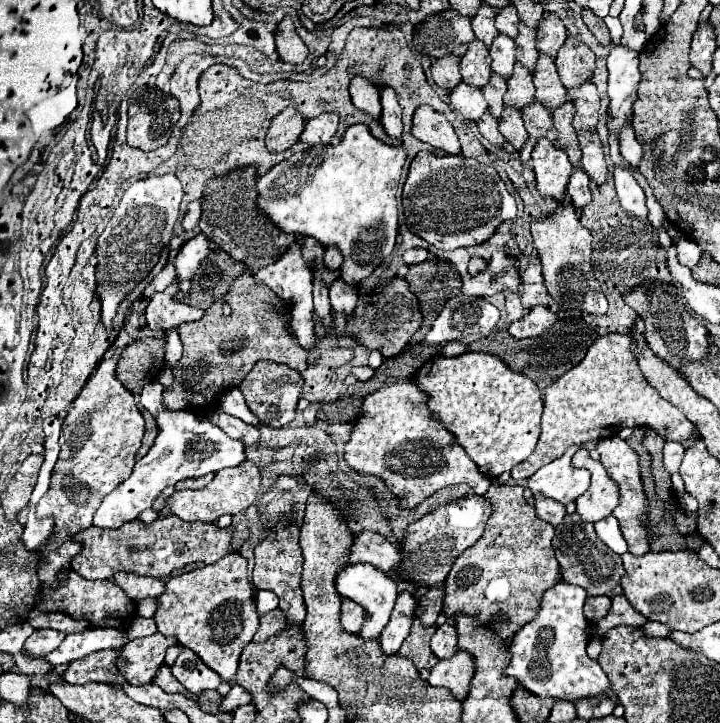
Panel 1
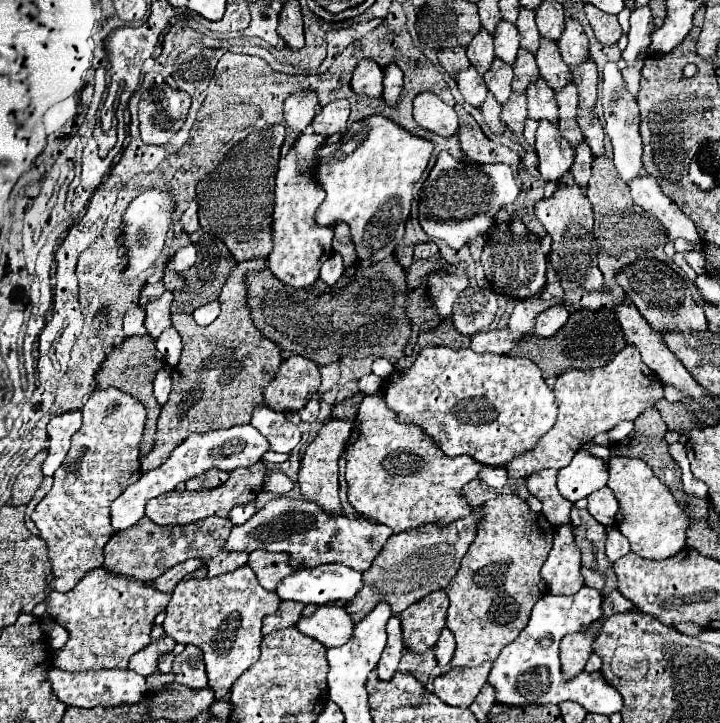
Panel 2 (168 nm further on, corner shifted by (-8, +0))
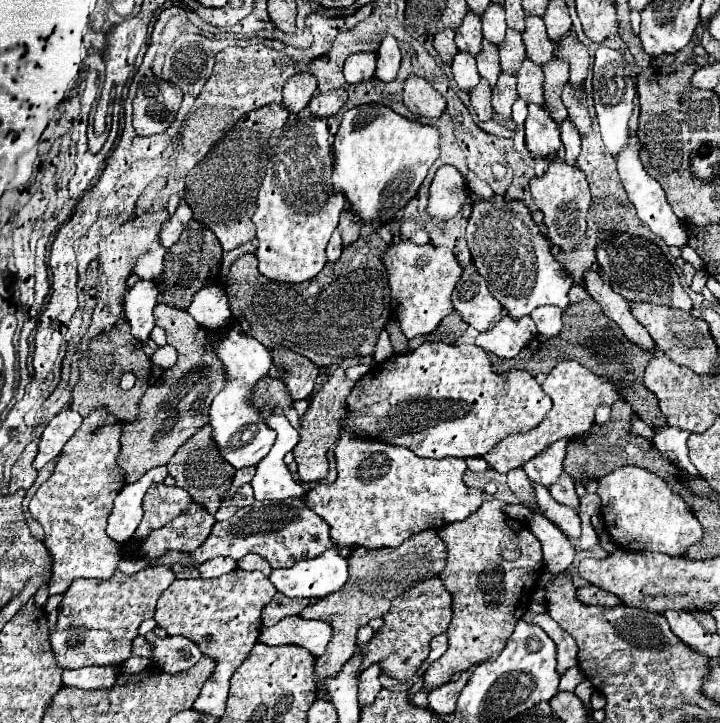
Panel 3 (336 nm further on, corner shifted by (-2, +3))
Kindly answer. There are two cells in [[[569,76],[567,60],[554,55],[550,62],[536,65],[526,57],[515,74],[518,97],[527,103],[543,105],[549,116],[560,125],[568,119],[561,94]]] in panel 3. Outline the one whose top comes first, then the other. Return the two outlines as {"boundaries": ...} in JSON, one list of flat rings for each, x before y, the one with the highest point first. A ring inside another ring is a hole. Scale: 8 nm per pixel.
{"boundaries":[[[554,55,550,62,541,64,540,68,545,77,543,106,548,110,549,116,560,125,568,119,568,112,561,100,561,94,570,76,569,63]],[[527,57,524,63,520,65,520,69,515,74,517,78,518,97,525,100,527,103,536,105,544,104,544,74,540,65,534,64]]]}

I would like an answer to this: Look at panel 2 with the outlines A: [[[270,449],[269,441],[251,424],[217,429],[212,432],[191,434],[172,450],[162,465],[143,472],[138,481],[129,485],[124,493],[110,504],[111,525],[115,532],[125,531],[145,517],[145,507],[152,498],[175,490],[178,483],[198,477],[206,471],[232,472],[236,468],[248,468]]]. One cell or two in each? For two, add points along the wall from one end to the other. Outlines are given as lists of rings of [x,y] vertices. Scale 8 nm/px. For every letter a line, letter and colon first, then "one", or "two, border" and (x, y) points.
A: one

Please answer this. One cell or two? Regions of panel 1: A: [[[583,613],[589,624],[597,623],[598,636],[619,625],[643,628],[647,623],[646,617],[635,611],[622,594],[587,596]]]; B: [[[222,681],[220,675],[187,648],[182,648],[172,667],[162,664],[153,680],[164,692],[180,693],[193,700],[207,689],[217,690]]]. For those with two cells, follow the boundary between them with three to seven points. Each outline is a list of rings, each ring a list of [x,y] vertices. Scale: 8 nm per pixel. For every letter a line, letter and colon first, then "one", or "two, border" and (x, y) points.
A: two, border (611, 596), (609, 609), (597, 622)
B: two, border (170, 667), (169, 671), (171, 674), (190, 693), (196, 696)

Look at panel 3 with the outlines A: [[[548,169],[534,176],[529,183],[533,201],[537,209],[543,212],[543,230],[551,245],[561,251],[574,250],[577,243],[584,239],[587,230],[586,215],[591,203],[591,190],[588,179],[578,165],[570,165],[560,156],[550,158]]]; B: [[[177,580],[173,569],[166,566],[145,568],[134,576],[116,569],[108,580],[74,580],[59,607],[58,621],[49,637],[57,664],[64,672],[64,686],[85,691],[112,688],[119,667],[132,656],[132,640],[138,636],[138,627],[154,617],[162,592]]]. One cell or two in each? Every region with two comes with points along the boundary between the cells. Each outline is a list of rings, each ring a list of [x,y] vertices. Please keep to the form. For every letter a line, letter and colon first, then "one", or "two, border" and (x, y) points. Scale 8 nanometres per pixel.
A: one
B: two, border (117, 668), (114, 665), (92, 664), (85, 667), (64, 669)

